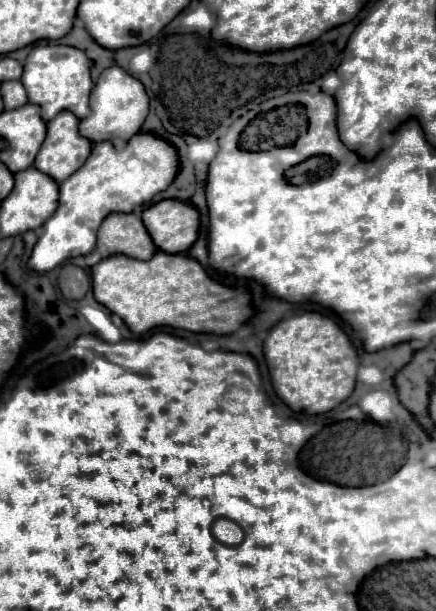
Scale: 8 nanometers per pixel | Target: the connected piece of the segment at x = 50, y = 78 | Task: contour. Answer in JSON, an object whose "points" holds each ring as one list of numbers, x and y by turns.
{"points":[[61,44,35,46,23,64,21,82,27,90,29,102,41,108,41,118,45,122,55,118,63,110,73,112,79,120,89,116,89,92,93,82,89,76,89,60,83,50]]}

